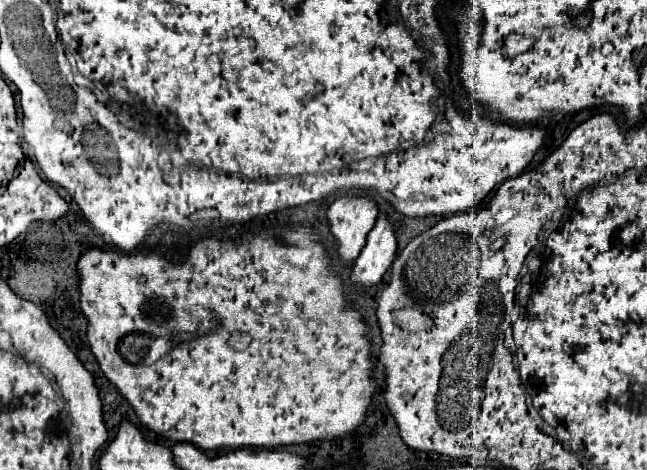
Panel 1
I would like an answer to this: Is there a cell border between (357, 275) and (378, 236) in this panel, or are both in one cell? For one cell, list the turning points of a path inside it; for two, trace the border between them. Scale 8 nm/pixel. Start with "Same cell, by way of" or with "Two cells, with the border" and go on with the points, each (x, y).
Same cell, by way of (358, 276), (368, 274), (368, 259)

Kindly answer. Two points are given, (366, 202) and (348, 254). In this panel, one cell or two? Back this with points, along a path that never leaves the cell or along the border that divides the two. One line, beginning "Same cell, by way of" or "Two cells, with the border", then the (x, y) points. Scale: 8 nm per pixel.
Same cell, by way of (357, 224), (348, 236)

